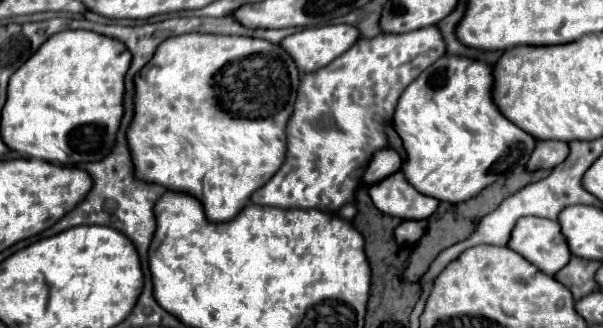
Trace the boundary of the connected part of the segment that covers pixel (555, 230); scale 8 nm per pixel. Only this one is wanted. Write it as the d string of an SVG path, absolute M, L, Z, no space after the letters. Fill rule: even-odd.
M521 218L507 244L545 274L557 274L571 258L559 222L547 218Z

